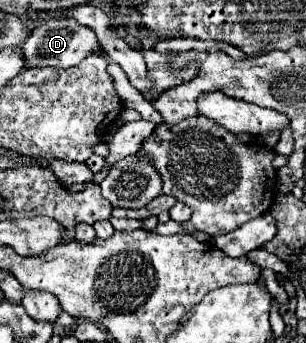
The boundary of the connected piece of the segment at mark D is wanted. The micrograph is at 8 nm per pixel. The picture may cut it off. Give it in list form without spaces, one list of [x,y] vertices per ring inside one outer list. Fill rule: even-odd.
[[[49,19],[45,25],[35,27],[33,33],[29,35],[29,39],[23,43],[23,55],[25,55],[27,69],[47,65],[57,71],[75,67],[87,55],[107,57],[107,53],[101,49],[101,43],[97,41],[97,35],[93,33],[93,29],[89,29],[85,25],[77,25],[77,21],[69,21],[69,19]]]

